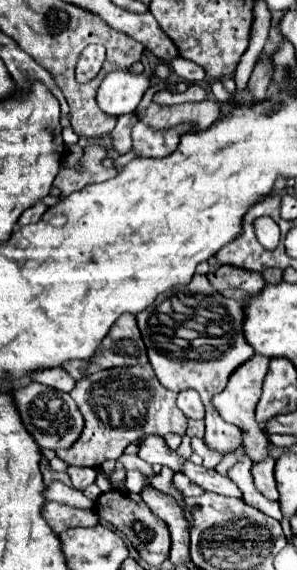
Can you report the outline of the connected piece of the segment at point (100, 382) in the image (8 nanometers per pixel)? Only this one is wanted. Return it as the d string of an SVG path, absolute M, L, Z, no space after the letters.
M151 365L115 367L85 375L75 383L69 395L75 399L85 419L81 437L71 447L55 451L57 457L69 465L97 467L97 463L103 463L107 459L117 459L119 455L123 455L125 445L136 442L144 435L143 433L185 435L187 417L179 411L175 403L177 395L173 391L167 391L159 383Z

